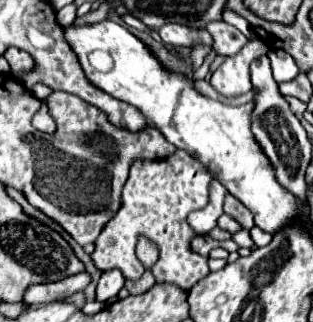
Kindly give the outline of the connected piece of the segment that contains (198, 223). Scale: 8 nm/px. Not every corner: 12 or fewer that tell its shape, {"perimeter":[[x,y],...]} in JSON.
{"perimeter":[[218,180],[212,182],[206,208],[188,216],[198,234],[216,228],[222,214],[224,192]]}

